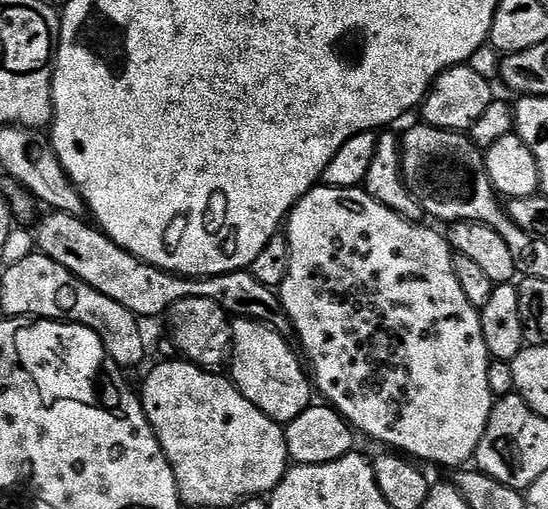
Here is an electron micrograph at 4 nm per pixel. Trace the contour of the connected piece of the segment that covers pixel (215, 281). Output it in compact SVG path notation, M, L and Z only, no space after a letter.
M54 211L46 215L48 217L38 218L33 229L34 244L38 252L53 259L53 263L61 263L61 267L77 275L77 279L89 283L89 287L101 291L101 295L109 295L109 299L121 303L121 307L125 307L140 319L162 318L167 310L173 307L173 303L181 299L200 297L213 299L213 303L220 305L232 318L259 321L284 335L292 332L287 314L283 312L280 294L274 288L263 286L250 271L198 279L178 277L175 273L166 273L163 269L137 259L132 253L110 241L102 229L91 223L86 225L83 217Z

